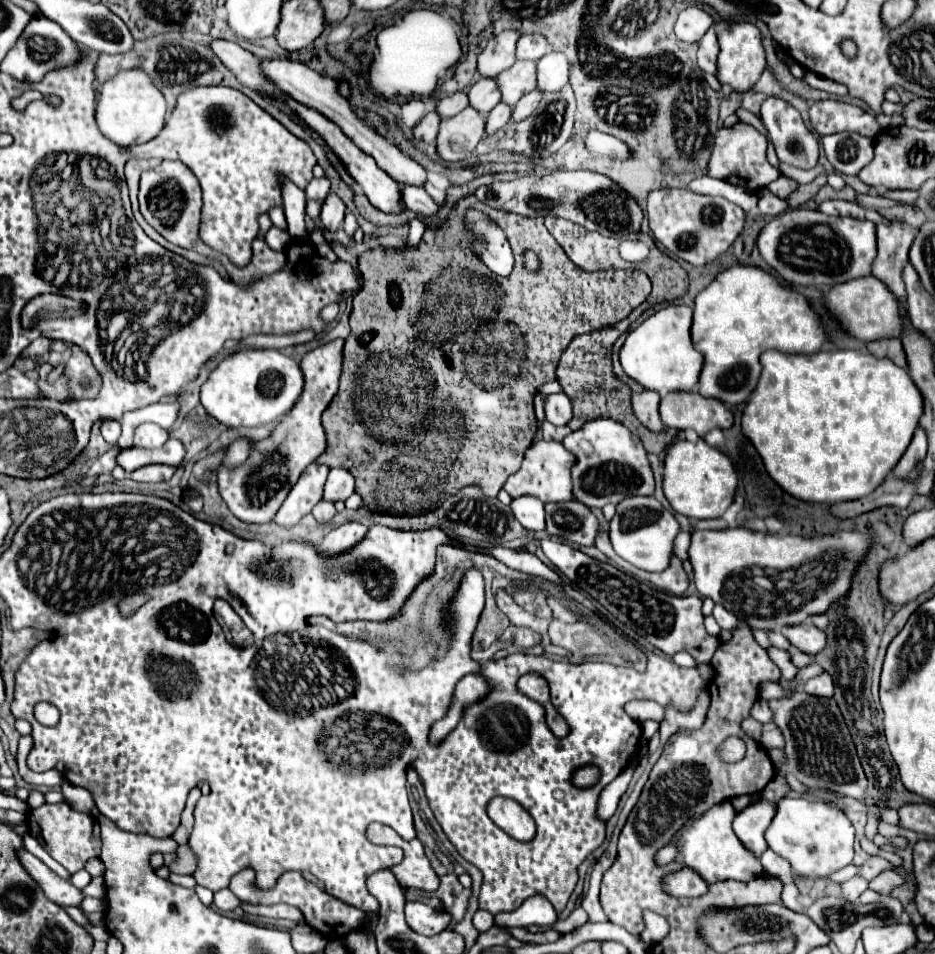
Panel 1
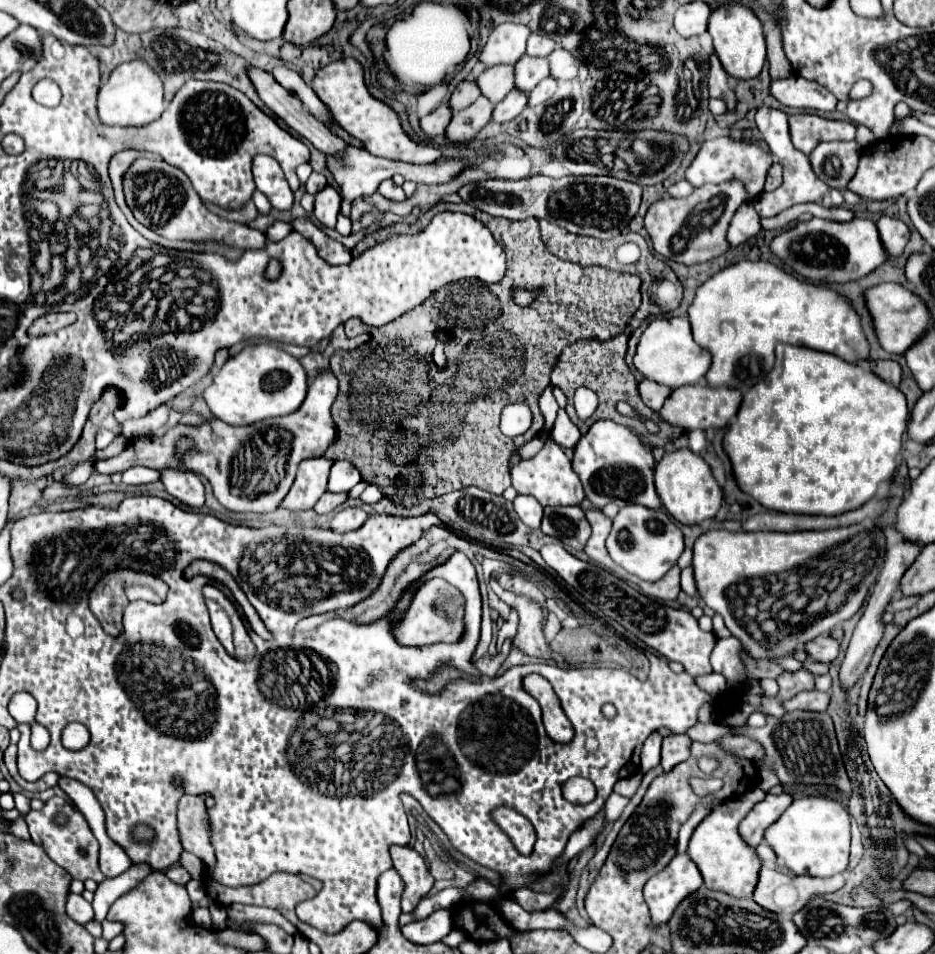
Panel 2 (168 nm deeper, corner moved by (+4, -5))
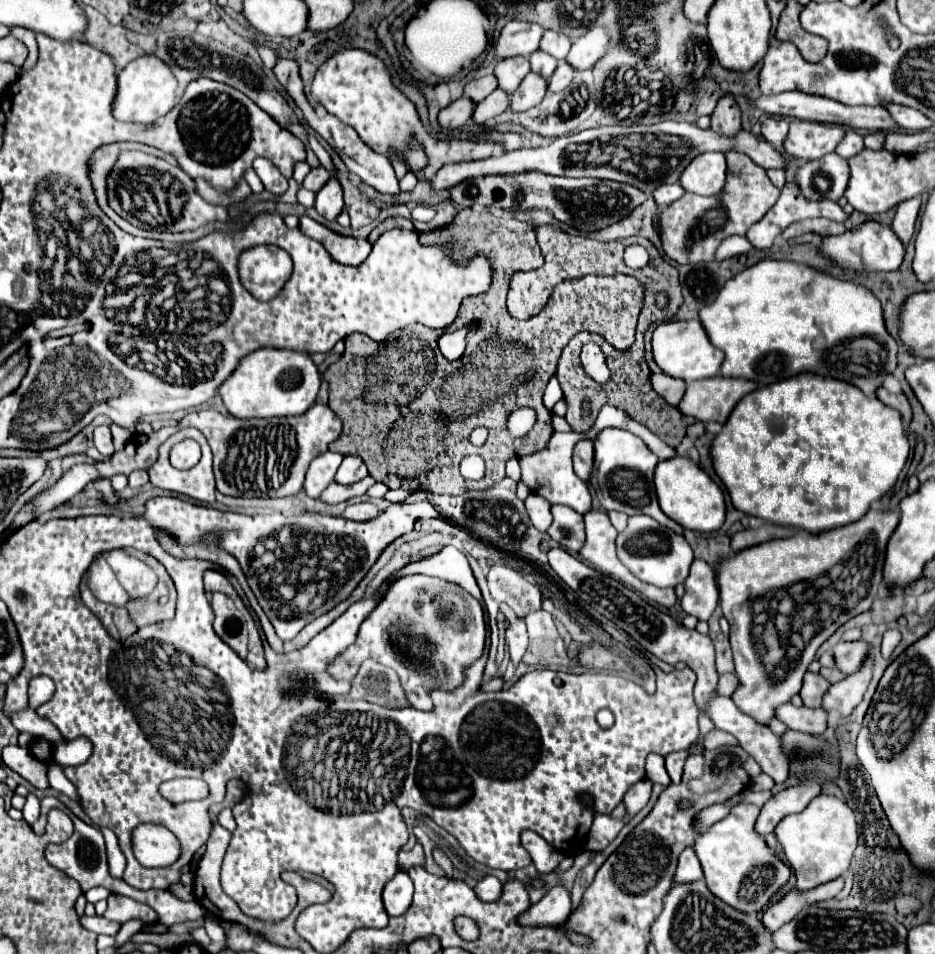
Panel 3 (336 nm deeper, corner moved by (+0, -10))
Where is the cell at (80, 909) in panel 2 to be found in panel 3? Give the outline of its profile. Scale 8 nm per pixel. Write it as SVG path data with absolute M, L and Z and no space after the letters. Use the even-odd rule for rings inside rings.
M83 916L83 918L81 918L81 924L83 924L87 930L95 932L95 934L107 934L107 936L115 936L115 934L119 932L119 928L121 928L121 924L109 922L109 920L105 920L103 916Z

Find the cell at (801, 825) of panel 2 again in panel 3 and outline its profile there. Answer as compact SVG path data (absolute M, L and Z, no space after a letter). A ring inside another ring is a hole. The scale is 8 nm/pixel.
M819 794L803 812L783 818L777 824L775 834L789 866L795 870L799 892L839 878L849 868L859 838L853 810L843 800L829 794Z

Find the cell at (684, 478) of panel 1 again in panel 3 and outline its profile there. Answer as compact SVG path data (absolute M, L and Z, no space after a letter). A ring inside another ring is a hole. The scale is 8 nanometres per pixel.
M669 458L657 464L655 468L655 490L657 490L657 500L661 510L681 524L683 528L689 530L699 530L699 532L715 532L721 528L725 520L725 502L723 502L723 492L721 488L689 458Z

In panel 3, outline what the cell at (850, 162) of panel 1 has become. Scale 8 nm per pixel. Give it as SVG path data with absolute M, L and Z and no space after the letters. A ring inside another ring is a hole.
M831 152L819 160L807 162L797 170L797 188L807 200L833 200L837 202L849 180L849 166L845 158Z

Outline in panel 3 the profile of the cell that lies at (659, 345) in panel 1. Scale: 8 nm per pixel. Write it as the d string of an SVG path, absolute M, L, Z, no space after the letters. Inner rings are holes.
M699 320L659 324L653 332L653 356L663 372L667 372L675 378L681 378L685 382L717 376L719 368L723 364L723 352L711 344L711 340Z

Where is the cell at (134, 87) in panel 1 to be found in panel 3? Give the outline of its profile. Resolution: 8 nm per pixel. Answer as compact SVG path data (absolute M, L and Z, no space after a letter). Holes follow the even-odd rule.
M143 54L127 64L125 70L119 72L119 92L113 104L113 114L123 122L139 122L153 124L157 118L165 116L182 98L185 88L179 86L179 80L173 76L169 64L153 54Z

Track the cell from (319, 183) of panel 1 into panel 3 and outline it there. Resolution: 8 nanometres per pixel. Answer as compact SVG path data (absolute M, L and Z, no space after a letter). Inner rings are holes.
M311 168L311 172L307 174L307 178L303 180L303 186L307 188L307 190L313 190L313 192L317 192L317 190L321 190L321 186L327 182L331 178L331 172L327 170L327 168Z

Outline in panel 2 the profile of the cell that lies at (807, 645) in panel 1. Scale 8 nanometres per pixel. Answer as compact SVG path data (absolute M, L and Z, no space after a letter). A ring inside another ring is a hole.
M821 635L809 643L805 643L805 653L809 657L813 657L815 661L821 661L821 663L831 663L837 653L839 653L839 641L835 641L833 637L829 635Z

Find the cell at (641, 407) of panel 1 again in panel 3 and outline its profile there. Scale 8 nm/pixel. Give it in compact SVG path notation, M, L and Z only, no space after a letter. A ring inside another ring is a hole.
M665 372L653 374L653 376L651 376L651 384L653 384L655 392L657 392L659 396L663 396L663 398L665 398L669 404L673 404L673 406L679 406L681 398L683 398L683 394L685 394L685 388L687 388L687 384L685 384L683 380L677 380L677 378L673 378L673 376L665 374Z

